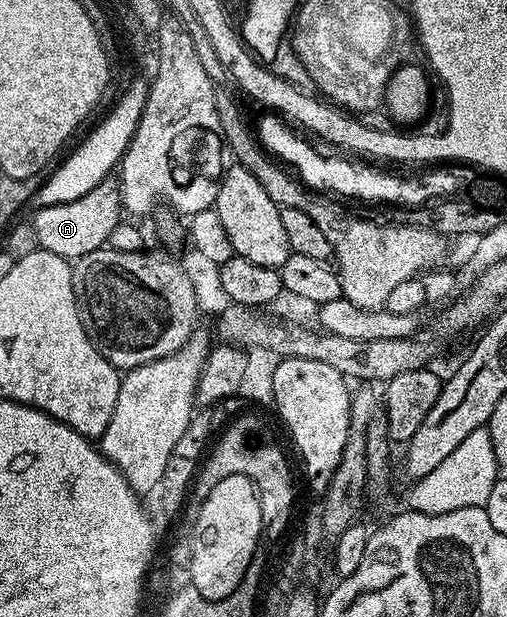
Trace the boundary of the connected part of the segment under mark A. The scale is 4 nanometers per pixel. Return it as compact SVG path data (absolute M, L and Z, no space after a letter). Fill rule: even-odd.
M109 176L78 200L42 207L33 214L30 221L37 233L39 249L75 260L101 249L107 243L110 232L114 232L114 228L122 221L120 187L115 177Z

